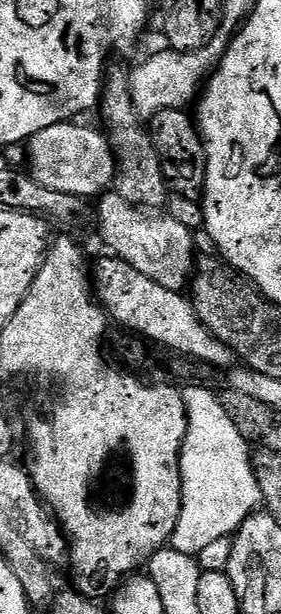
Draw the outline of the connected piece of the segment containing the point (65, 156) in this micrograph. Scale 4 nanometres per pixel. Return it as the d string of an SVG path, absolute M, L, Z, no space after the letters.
M56 123L31 137L26 149L28 172L36 183L48 187L48 191L64 191L64 195L97 199L114 184L114 152L101 128L89 129L78 124L82 123Z

